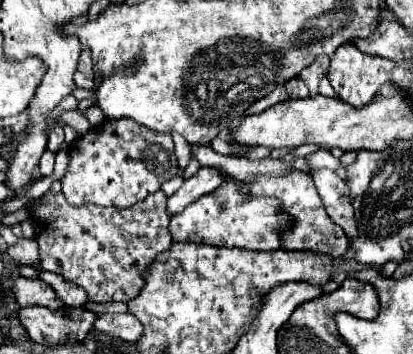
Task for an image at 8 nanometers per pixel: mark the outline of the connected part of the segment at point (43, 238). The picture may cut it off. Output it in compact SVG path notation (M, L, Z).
M162 190L150 194L142 202L130 208L102 208L102 206L70 206L62 192L46 192L42 202L32 208L32 222L36 228L36 240L40 244L40 268L60 274L64 280L84 288L90 302L128 302L138 296L138 290L144 284L144 270L156 258L158 252L164 252L170 244L170 214L166 210L166 194Z

